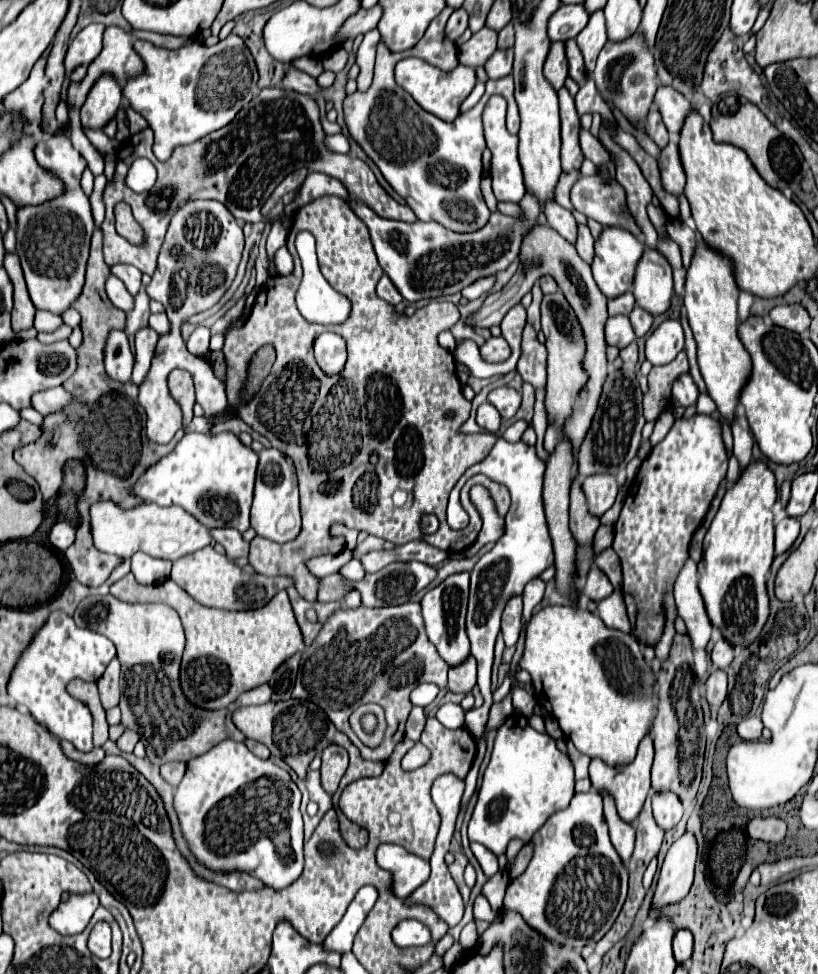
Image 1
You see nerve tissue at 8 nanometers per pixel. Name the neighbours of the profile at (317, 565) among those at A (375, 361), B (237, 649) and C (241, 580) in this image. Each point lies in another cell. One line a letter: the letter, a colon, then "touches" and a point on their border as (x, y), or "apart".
A: touches (316, 557)
B: apart
C: apart

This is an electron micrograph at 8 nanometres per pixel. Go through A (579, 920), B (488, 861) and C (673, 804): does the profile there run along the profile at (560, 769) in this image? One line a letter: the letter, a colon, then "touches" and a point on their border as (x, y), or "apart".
A: touches (552, 815)
B: touches (485, 847)
C: apart

